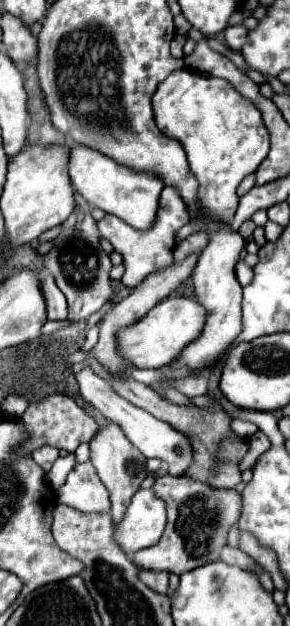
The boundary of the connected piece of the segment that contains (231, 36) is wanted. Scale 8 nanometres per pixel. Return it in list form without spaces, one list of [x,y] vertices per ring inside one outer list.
[[[242,25],[226,27],[226,29],[224,29],[224,41],[226,41],[226,45],[228,45],[230,49],[238,51],[238,49],[244,45],[244,41],[246,41],[246,33],[248,33],[248,29],[242,27]]]

